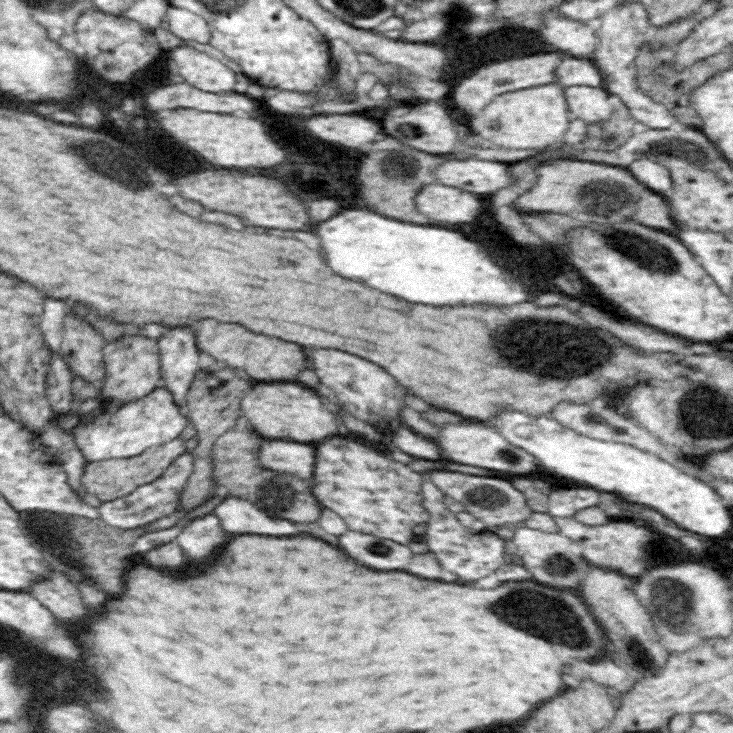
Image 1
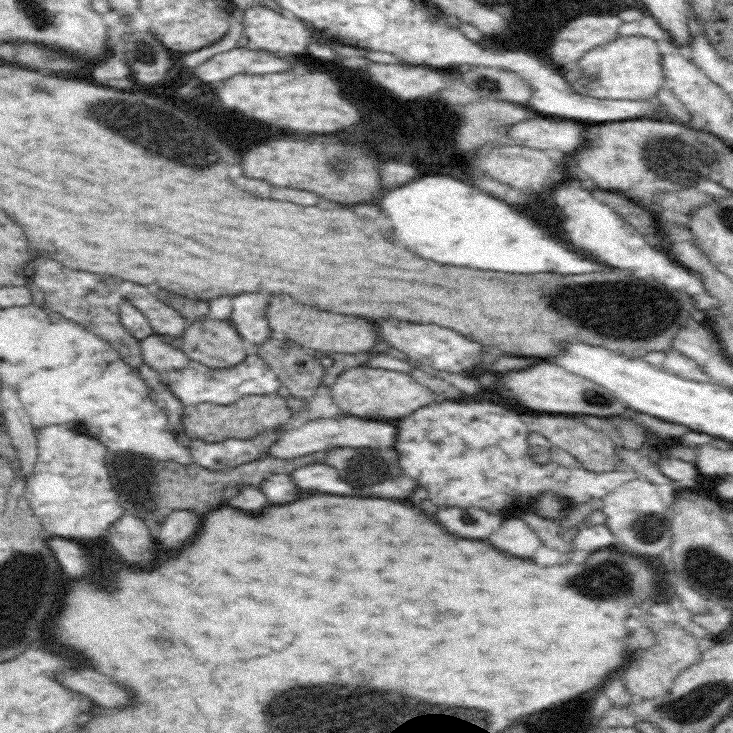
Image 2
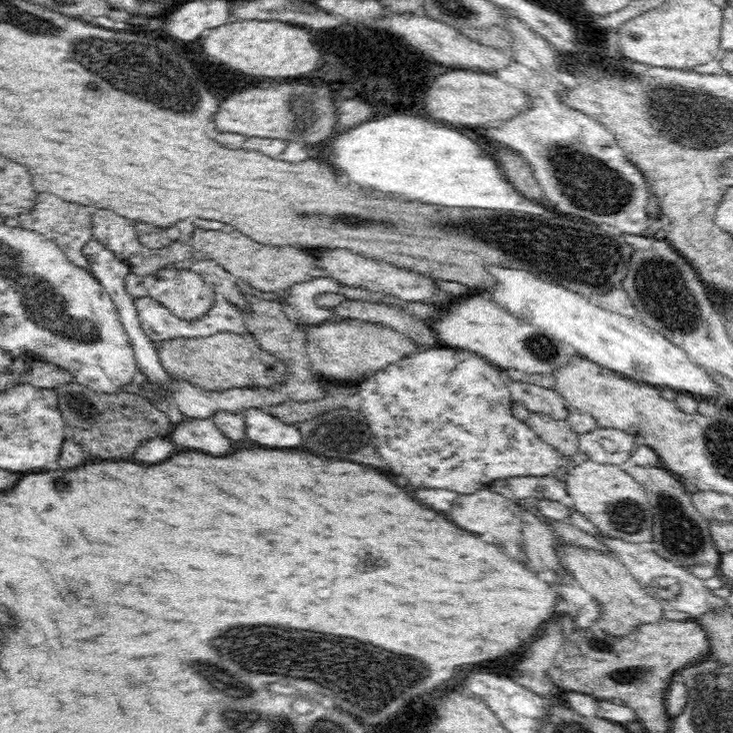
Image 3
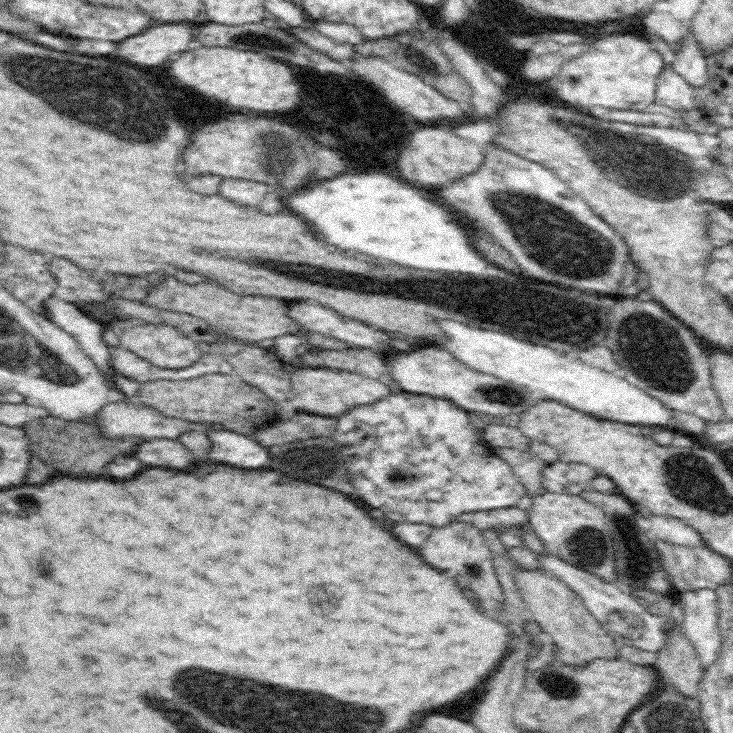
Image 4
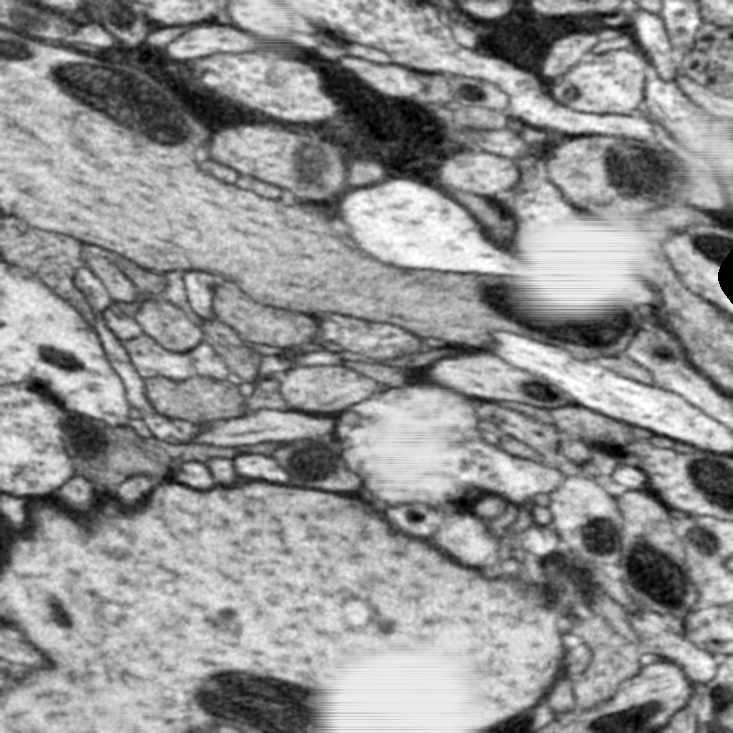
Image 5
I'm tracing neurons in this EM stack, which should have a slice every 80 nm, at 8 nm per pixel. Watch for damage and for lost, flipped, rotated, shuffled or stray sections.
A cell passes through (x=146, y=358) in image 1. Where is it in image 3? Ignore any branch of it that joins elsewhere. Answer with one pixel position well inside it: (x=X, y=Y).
(x=186, y=295)

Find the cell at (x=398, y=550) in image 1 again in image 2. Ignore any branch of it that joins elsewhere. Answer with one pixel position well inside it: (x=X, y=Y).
(x=469, y=525)

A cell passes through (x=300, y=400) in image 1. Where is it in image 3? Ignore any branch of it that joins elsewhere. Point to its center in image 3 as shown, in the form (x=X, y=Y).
(x=343, y=351)

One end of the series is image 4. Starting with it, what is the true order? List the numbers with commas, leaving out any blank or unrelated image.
4, 3, 5, 2, 1

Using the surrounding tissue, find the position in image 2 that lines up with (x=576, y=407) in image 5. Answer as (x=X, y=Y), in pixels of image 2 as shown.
(x=621, y=410)

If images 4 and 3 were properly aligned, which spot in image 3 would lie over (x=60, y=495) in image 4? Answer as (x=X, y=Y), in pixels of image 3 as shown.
(x=86, y=473)

